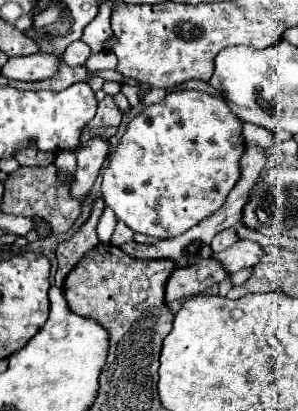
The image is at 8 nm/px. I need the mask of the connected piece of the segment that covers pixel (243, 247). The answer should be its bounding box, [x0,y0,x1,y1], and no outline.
[213,239,265,273]

